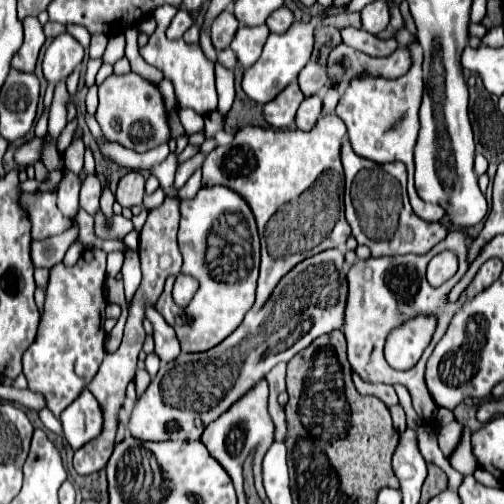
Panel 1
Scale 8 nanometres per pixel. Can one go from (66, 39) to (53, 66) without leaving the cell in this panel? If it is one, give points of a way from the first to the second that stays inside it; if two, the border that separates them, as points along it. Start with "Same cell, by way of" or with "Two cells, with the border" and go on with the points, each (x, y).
Same cell, by way of (56, 58)

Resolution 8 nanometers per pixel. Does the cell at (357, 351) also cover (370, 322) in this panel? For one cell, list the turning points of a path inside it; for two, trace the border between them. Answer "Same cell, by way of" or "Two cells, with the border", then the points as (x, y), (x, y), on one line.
Same cell, by way of (361, 337)

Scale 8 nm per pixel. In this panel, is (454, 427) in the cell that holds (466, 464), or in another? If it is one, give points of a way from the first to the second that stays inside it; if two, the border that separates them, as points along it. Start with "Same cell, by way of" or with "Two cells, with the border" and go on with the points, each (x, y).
Two cells, with the border (449, 459), (451, 459), (453, 453), (455, 452), (455, 449), (459, 446), (459, 443), (462, 441), (462, 436)

